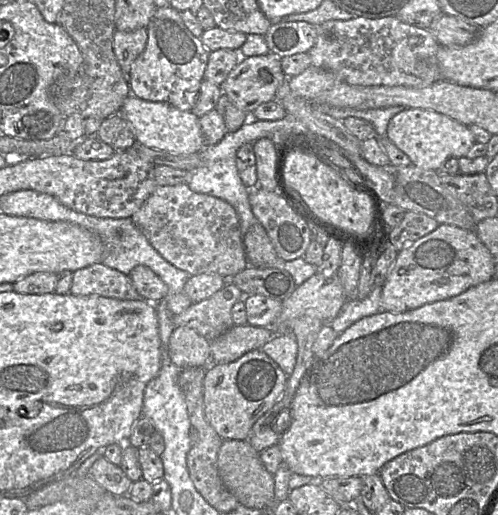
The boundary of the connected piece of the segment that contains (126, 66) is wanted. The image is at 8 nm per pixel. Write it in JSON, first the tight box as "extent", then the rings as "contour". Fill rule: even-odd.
{"extent":[113,28,147,82],"contour":[[[139,28],[132,31],[115,30],[113,50],[124,75],[127,76],[127,82],[131,65],[144,51],[147,39],[146,28]]]}

